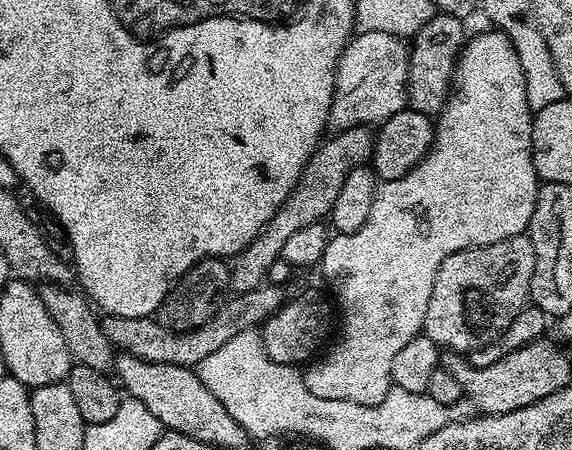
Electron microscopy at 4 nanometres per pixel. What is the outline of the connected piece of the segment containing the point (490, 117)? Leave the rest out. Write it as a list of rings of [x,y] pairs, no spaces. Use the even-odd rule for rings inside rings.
[[[500,30],[492,31],[481,32],[478,36],[470,35],[457,56],[457,64],[453,67],[453,82],[449,99],[445,101],[444,108],[441,109],[435,120],[433,147],[403,178],[378,183],[377,193],[371,202],[371,214],[367,214],[367,222],[363,222],[363,226],[354,232],[343,232],[334,235],[328,241],[326,249],[323,250],[319,270],[325,275],[326,282],[333,287],[333,292],[337,295],[337,304],[341,307],[341,333],[338,334],[337,341],[335,341],[335,336],[332,343],[328,345],[328,348],[330,347],[329,353],[327,353],[327,348],[324,355],[314,359],[304,369],[303,375],[307,382],[307,388],[324,400],[359,402],[363,406],[375,406],[379,402],[383,402],[383,398],[389,393],[389,389],[393,384],[391,376],[392,358],[422,331],[425,315],[427,314],[427,302],[431,298],[431,290],[435,286],[435,274],[442,262],[459,250],[487,246],[491,242],[503,242],[503,238],[522,235],[529,227],[531,214],[535,210],[537,189],[539,187],[539,179],[532,160],[534,113],[527,102],[523,66],[519,66],[519,54],[515,54],[515,46],[511,46],[511,42],[506,38],[504,32]]]

